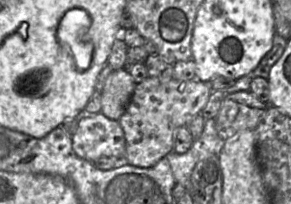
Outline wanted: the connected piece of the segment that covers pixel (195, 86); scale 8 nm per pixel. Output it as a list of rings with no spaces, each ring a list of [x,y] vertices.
[[[148,76],[136,84],[124,113],[117,120],[123,129],[126,141],[123,161],[136,167],[149,168],[166,157],[173,150],[176,129],[185,126],[201,112],[211,93],[209,85],[197,79],[161,80]]]

